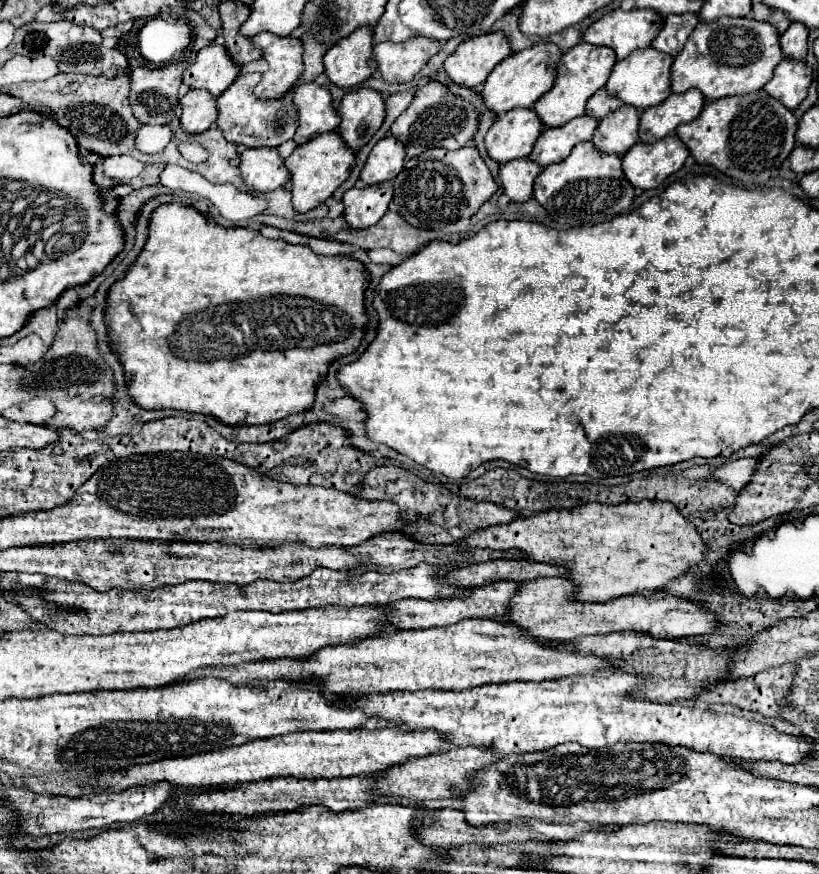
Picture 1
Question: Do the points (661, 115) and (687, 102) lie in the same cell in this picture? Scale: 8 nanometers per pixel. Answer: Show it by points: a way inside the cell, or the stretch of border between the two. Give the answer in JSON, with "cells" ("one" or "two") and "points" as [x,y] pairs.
{"cells":"one","points":[[671,103]]}

